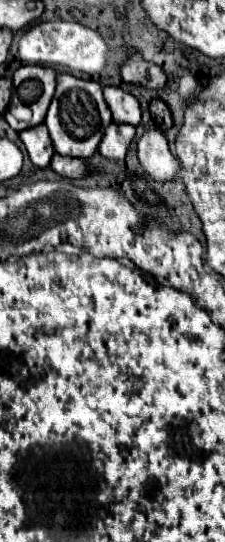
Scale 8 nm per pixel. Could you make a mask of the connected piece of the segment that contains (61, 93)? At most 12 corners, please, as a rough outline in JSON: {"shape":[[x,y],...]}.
{"shape":[[56,75],[56,153],[90,159],[112,121],[102,85]]}

